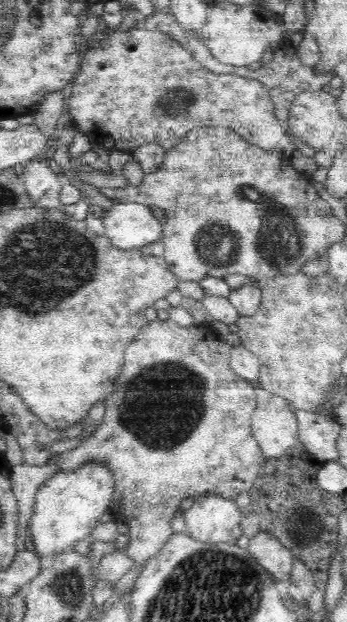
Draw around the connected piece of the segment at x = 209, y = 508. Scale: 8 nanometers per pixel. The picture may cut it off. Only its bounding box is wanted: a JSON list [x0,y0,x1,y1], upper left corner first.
[183,492,246,543]

